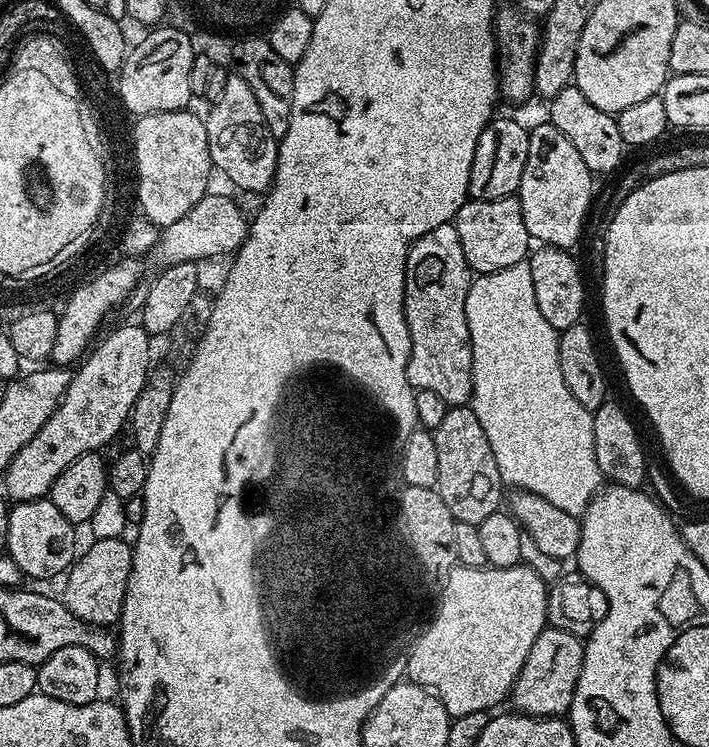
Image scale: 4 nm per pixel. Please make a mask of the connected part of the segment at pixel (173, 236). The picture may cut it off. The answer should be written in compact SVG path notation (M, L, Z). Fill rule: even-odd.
M206 194L178 222L163 225L160 238L151 249L160 266L181 264L182 262L201 262L211 256L235 254L248 237L249 217L228 196Z

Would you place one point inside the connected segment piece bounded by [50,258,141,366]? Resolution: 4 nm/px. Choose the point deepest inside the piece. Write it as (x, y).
(85, 309)

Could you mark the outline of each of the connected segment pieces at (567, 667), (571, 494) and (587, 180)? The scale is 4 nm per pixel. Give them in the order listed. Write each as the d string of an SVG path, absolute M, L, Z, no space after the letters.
M545 626L538 634L510 693L510 704L526 716L563 717L572 704L584 661L584 640L566 630Z
M528 260L518 262L514 266L506 266L506 270L477 275L466 294L466 322L470 326L470 338L472 339L472 398L470 407L474 410L478 422L482 422L482 430L486 430L490 450L494 450L494 462L498 462L501 481L505 485L513 484L511 486L513 489L546 498L546 502L558 506L558 510L566 510L572 516L579 517L588 508L592 497L602 487L600 467L594 458L592 412L584 408L578 402L578 398L574 398L574 394L570 394L570 390L562 378L562 366L558 358L558 342L560 341L558 330L554 326L550 326L550 322L546 322L546 318L542 318L542 310L538 310L538 298L534 298L534 278L530 278Z
M550 122L531 125L528 133L530 154L526 154L526 170L522 170L522 182L518 199L522 206L522 218L533 241L550 248L575 249L584 232L584 219L592 204L592 180L594 174L582 162L578 150Z

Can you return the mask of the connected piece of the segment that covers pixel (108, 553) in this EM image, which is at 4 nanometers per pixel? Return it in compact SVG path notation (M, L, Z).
M102 538L101 540L93 539L89 548L77 555L73 565L68 569L63 577L64 593L62 599L64 605L82 622L96 624L100 628L116 626L120 623L122 614L122 602L126 598L126 582L130 578L132 569L132 544L124 538Z

